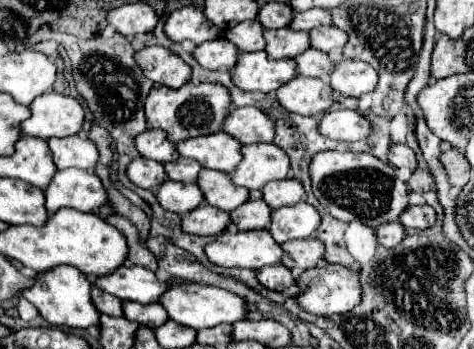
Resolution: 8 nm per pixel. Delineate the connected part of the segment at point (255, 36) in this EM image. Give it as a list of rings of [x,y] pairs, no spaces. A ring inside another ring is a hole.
[[[257,19],[235,25],[233,29],[225,31],[225,37],[233,41],[239,47],[239,51],[263,51],[265,49],[263,25]]]

